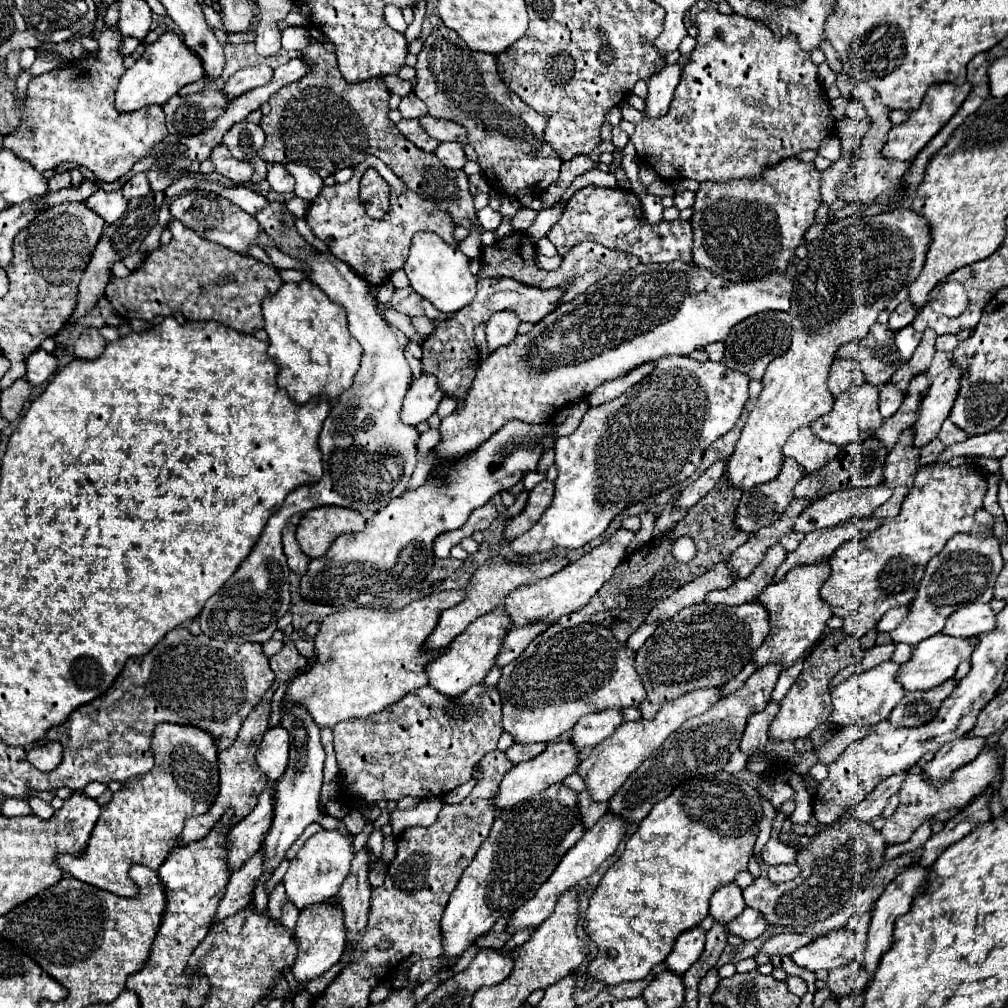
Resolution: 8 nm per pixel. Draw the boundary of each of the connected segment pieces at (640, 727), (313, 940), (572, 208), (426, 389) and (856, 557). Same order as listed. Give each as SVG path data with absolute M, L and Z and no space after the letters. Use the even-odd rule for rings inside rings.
M704 688L704 690L696 690L696 692L688 692L684 696L680 696L678 700L672 700L668 704L664 704L660 708L660 712L656 714L654 720L636 720L636 722L624 722L616 728L616 732L612 736L608 736L608 740L602 740L596 748L592 748L592 752L580 762L578 766L578 774L582 776L582 780L586 782L586 790L590 792L592 800L596 802L608 802L612 798L612 794L624 784L624 780L674 732L678 730L688 718L698 716L700 712L706 712L712 704L716 704L720 700L718 696L718 688Z
M332 900L322 902L322 904L314 904L312 908L306 908L304 912L300 912L298 924L296 924L296 946L298 946L298 958L292 964L292 974L298 986L298 994L304 992L304 984L320 978L324 972L328 972L328 968L332 968L332 964L336 964L344 952L344 944L346 944L346 928L344 928L344 912L340 908L340 904L332 904Z
M588 186L578 190L566 204L562 218L552 226L546 236L558 250L558 254L568 254L574 244L584 240L598 242L610 250L628 252L638 256L642 264L652 262L692 262L692 224L684 220L662 220L650 224L642 212L640 198L626 188L596 188Z
M422 374L418 380L412 382L412 386L404 398L402 412L400 412L402 424L416 426L416 424L428 420L436 412L442 398L444 398L444 394L440 392L436 378L430 374Z
M950 464L922 466L916 484L908 490L900 514L884 520L880 528L862 540L844 542L828 560L830 576L824 580L820 598L826 600L834 616L844 618L844 632L860 638L872 630L890 608L910 604L924 568L944 544L958 532L972 532L974 512L982 508L986 480L974 464L952 468Z

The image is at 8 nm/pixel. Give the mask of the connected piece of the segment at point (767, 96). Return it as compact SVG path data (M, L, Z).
M718 10L698 12L696 26L696 48L682 70L668 114L660 118L644 116L630 136L638 158L654 168L660 178L674 178L676 172L682 178L698 182L756 180L766 168L776 166L784 158L792 158L802 150L818 150L820 142L834 132L836 120L830 112L824 86L818 80L818 68L792 36L776 40L772 30L760 24L760 20L720 14Z

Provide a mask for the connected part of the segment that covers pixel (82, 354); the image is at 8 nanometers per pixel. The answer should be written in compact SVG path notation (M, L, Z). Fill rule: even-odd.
M88 328L84 334L74 344L74 354L84 360L94 360L98 358L106 348L106 340L102 338L98 328Z

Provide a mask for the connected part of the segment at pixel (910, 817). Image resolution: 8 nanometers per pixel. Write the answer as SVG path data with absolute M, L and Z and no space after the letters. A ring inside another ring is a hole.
M984 748L974 762L968 762L964 768L958 768L952 778L948 776L948 780L944 782L936 782L936 780L928 780L922 772L908 772L906 780L900 784L898 788L898 798L900 798L900 806L894 810L894 814L890 818L884 820L884 826L880 828L880 834L884 836L886 844L900 844L900 842L908 842L910 836L914 834L914 830L926 822L928 818L944 812L944 810L956 810L956 808L964 808L974 796L982 794L988 784L994 780L994 776L1000 770L1000 756L994 748Z

